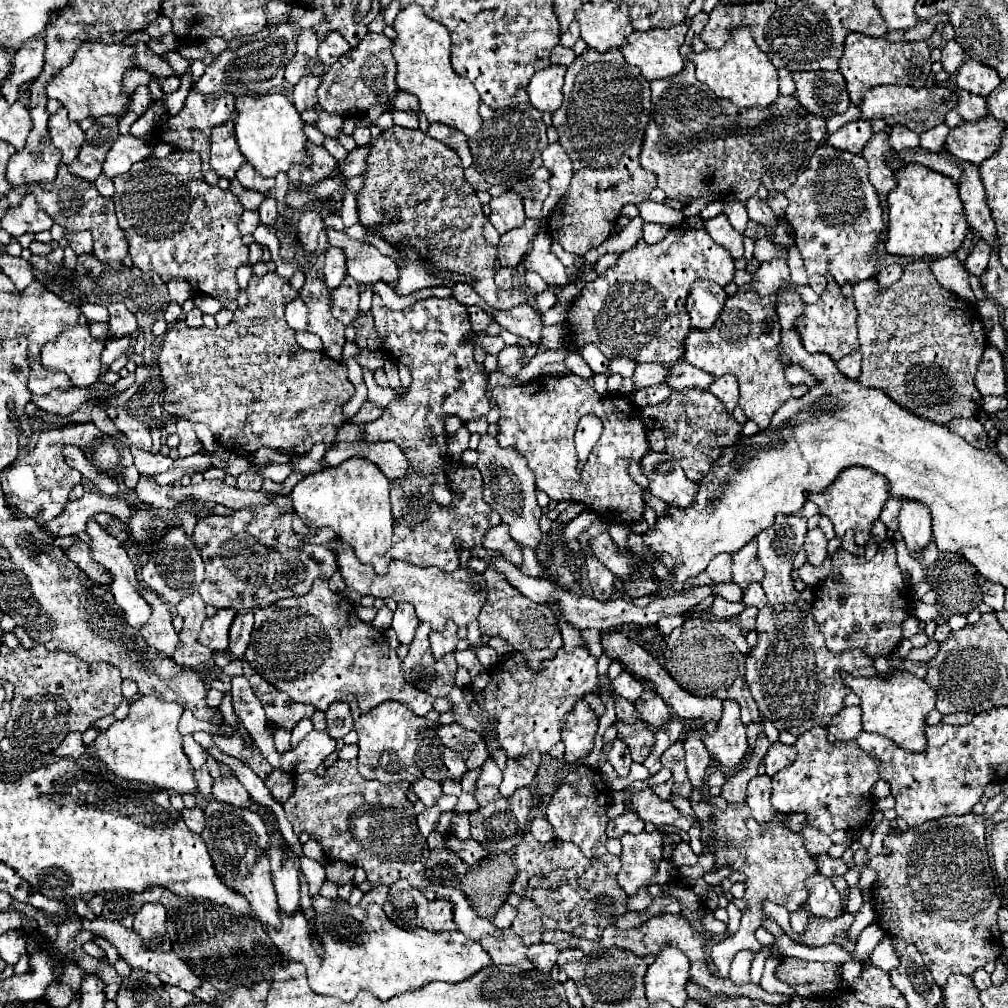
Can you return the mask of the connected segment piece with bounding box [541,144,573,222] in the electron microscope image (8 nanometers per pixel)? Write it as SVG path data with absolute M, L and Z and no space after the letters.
M549 144L543 152L543 166L551 172L551 192L543 204L543 210L541 210L541 220L545 222L551 214L551 210L555 208L555 204L559 202L559 198L567 192L569 188L569 182L571 182L571 176L573 176L573 164L567 156L567 152L563 150L561 144Z

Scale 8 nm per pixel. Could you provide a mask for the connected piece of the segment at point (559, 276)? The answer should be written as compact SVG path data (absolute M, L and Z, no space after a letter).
M541 230L537 234L537 238L533 240L533 248L529 254L525 254L523 258L523 266L527 272L537 272L549 286L555 286L555 284L573 284L577 282L579 278L571 280L567 274L565 274L565 268L561 264L561 260L551 252L551 236L547 230Z

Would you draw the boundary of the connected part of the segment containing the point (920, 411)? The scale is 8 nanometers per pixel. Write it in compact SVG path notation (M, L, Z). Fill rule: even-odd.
M925 260L911 262L903 268L903 276L891 288L879 288L869 278L853 286L853 300L859 312L859 352L863 354L861 376L857 378L863 386L883 390L891 400L899 402L905 410L927 418L937 424L947 424L951 418L971 418L981 412L981 394L975 388L973 376L977 372L987 334L981 322L981 314L975 304L957 298L949 290L941 288Z

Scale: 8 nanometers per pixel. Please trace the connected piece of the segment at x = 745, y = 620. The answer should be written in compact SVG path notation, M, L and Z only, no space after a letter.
M745 608L739 616L741 624L745 630L755 630L755 616L757 616L757 610L755 608Z

